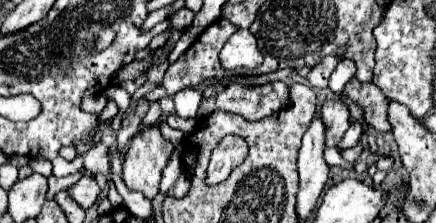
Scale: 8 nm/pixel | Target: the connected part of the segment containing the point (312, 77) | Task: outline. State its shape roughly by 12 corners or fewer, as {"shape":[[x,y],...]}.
{"shape":[[326,56],[306,76],[308,86],[326,88],[340,58]]}

